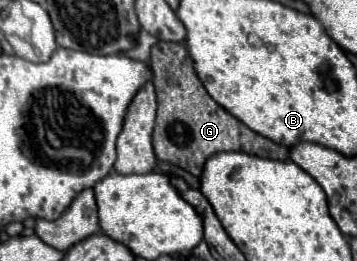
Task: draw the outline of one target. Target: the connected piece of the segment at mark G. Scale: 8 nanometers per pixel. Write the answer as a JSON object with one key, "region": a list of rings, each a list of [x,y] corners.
{"region":[[[160,41],[152,47],[150,67],[154,71],[152,83],[158,95],[158,115],[156,127],[152,135],[154,153],[160,161],[174,163],[188,173],[200,177],[204,171],[204,163],[208,157],[222,153],[222,151],[244,151],[250,155],[266,157],[266,159],[288,159],[288,149],[278,145],[252,129],[248,129],[240,119],[230,115],[206,93],[202,81],[194,71],[194,61],[188,55],[184,43],[168,43]]]}

